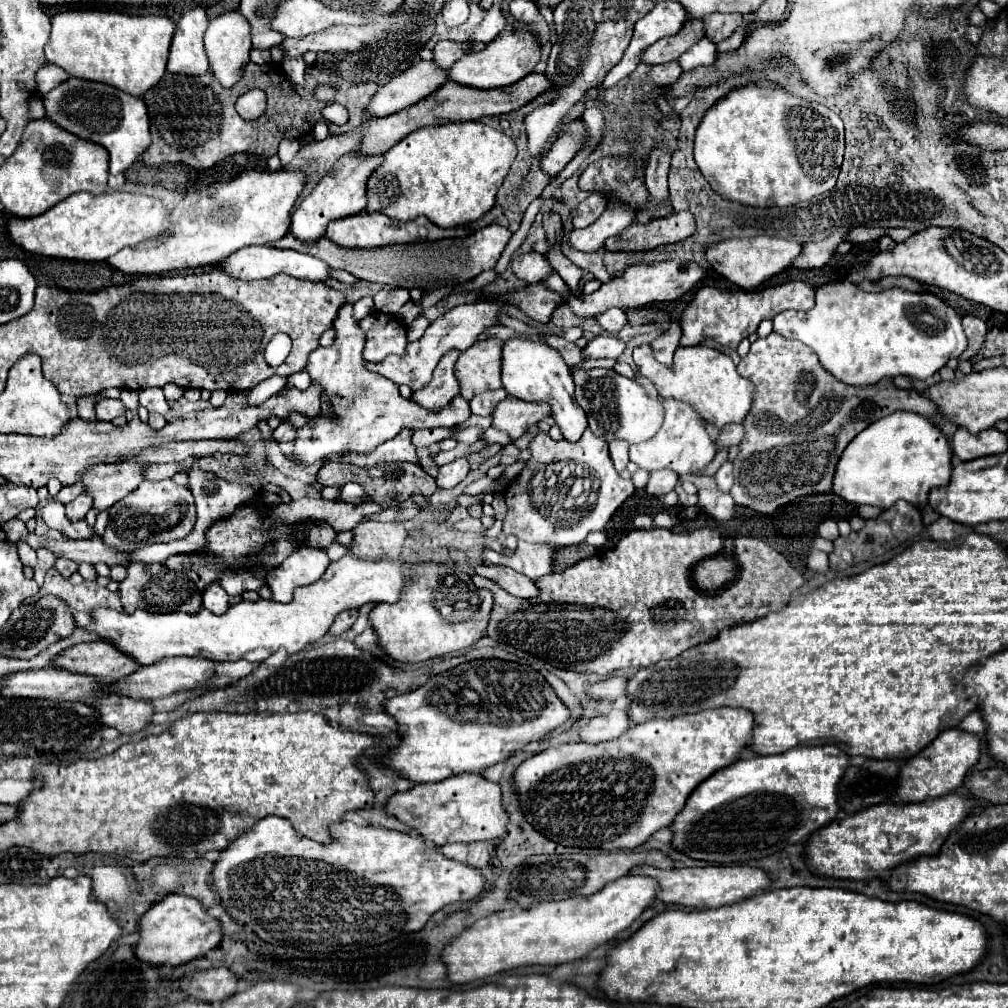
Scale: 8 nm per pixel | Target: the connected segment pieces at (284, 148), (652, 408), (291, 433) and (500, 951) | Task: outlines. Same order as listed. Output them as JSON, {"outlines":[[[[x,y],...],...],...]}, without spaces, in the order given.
{"outlines":[[[[283,139],[281,145],[279,145],[279,151],[277,151],[277,155],[281,159],[281,167],[289,165],[289,161],[297,155],[297,151],[299,151],[299,141],[295,141],[295,139]]],[[[591,369],[573,371],[573,381],[575,399],[587,413],[589,429],[593,435],[605,441],[623,439],[627,443],[641,443],[653,437],[661,427],[663,403],[659,399],[651,399],[635,379],[627,379],[613,369]]],[[[285,421],[273,431],[277,443],[289,443],[289,441],[293,441],[295,439],[295,433],[297,433],[297,429],[291,423],[285,423]]],[[[625,875],[589,897],[569,897],[563,901],[537,903],[529,909],[513,907],[493,913],[475,921],[445,945],[441,961],[447,967],[447,979],[465,985],[525,965],[561,965],[583,959],[589,951],[627,929],[655,899],[655,893],[657,881],[651,877]]]]}

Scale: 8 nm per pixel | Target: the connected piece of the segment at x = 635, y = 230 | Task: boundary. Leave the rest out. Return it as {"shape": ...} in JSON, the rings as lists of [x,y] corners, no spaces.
{"shape":[[[679,211],[663,219],[649,221],[641,225],[635,221],[625,229],[625,233],[611,237],[605,241],[605,249],[609,251],[647,251],[661,245],[677,243],[695,233],[695,219],[689,211]]]}

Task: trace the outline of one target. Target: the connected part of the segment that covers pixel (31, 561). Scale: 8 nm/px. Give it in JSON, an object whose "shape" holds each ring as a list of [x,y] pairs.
{"shape":[[[17,541],[17,551],[19,551],[19,557],[21,557],[23,565],[29,565],[29,567],[37,565],[37,555],[25,541]]]}

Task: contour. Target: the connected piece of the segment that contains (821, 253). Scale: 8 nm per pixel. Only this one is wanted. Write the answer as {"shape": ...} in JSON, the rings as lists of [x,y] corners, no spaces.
{"shape":[[[839,231],[839,233],[833,233],[819,243],[805,243],[801,249],[801,257],[797,257],[797,261],[793,261],[791,267],[797,267],[797,269],[819,269],[819,267],[823,267],[829,261],[829,257],[833,255],[833,249],[841,241],[845,241],[845,233]]]}

